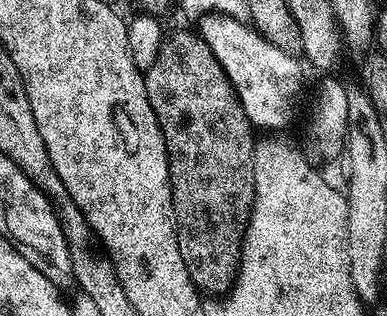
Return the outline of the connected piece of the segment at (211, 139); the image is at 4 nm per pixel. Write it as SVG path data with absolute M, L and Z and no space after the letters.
M189 30L166 33L159 48L159 56L155 56L155 64L144 71L144 76L147 100L151 100L151 108L163 132L169 157L169 183L183 264L187 264L193 285L198 291L210 290L210 295L224 295L237 279L237 269L241 263L241 241L245 238L245 229L255 200L254 127L241 107L237 89L200 33L193 31L192 34Z

